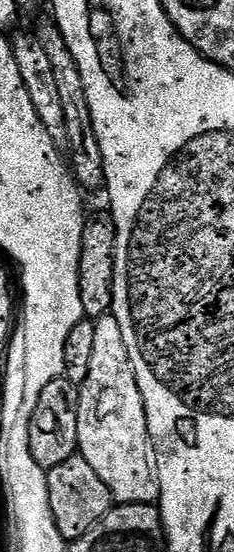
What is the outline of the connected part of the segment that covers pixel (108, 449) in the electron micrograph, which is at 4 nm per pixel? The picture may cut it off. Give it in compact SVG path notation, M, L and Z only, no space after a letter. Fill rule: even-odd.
M112 313L95 319L95 324L90 372L79 386L78 454L98 472L117 503L152 504L157 501L158 487L148 441L146 408L126 352L126 340L122 340L122 327Z

